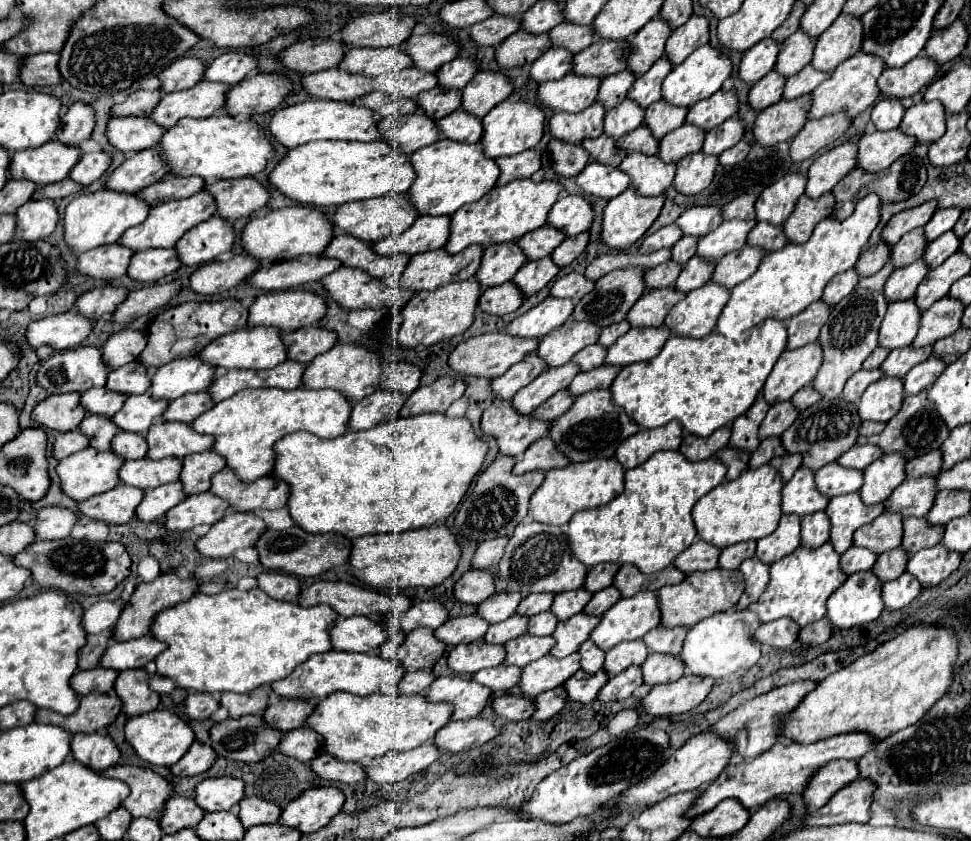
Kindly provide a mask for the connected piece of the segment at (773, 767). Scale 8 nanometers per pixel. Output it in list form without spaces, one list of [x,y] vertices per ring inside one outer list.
[[[846,733],[846,735],[838,735],[838,737],[828,737],[828,739],[810,743],[810,745],[802,745],[796,741],[786,745],[780,741],[780,743],[772,745],[768,751],[760,753],[756,759],[724,767],[724,771],[698,795],[698,799],[684,813],[684,817],[694,819],[696,815],[714,809],[722,799],[738,799],[746,809],[752,809],[752,807],[760,807],[760,805],[768,803],[770,799],[784,795],[784,793],[802,793],[802,789],[808,783],[806,779],[810,779],[810,775],[814,775],[818,771],[818,767],[822,767],[824,763],[828,763],[832,759],[858,759],[858,755],[868,753],[870,747],[874,747],[874,745],[876,745],[876,741],[866,733]]]

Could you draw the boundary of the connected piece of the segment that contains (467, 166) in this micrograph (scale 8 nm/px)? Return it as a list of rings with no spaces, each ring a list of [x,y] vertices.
[[[440,139],[412,153],[410,159],[416,169],[416,181],[408,195],[420,215],[454,215],[462,205],[480,201],[500,177],[500,167],[494,159],[484,155],[484,147],[480,143]]]

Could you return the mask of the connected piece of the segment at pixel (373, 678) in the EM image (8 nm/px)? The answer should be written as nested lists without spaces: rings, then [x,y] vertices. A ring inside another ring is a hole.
[[[326,651],[320,655],[312,655],[308,663],[302,663],[296,667],[288,679],[282,679],[280,683],[272,683],[272,691],[278,697],[296,697],[306,701],[322,701],[334,691],[348,691],[354,695],[370,695],[380,689],[380,685],[398,685],[404,677],[404,669],[398,661],[380,659],[378,655],[370,653],[348,653],[348,651]]]

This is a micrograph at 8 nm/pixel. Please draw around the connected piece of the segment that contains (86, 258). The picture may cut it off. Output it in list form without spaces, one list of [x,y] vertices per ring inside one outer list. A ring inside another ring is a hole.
[[[120,243],[102,245],[92,251],[86,251],[78,259],[78,271],[94,279],[116,279],[128,271],[134,251]]]

